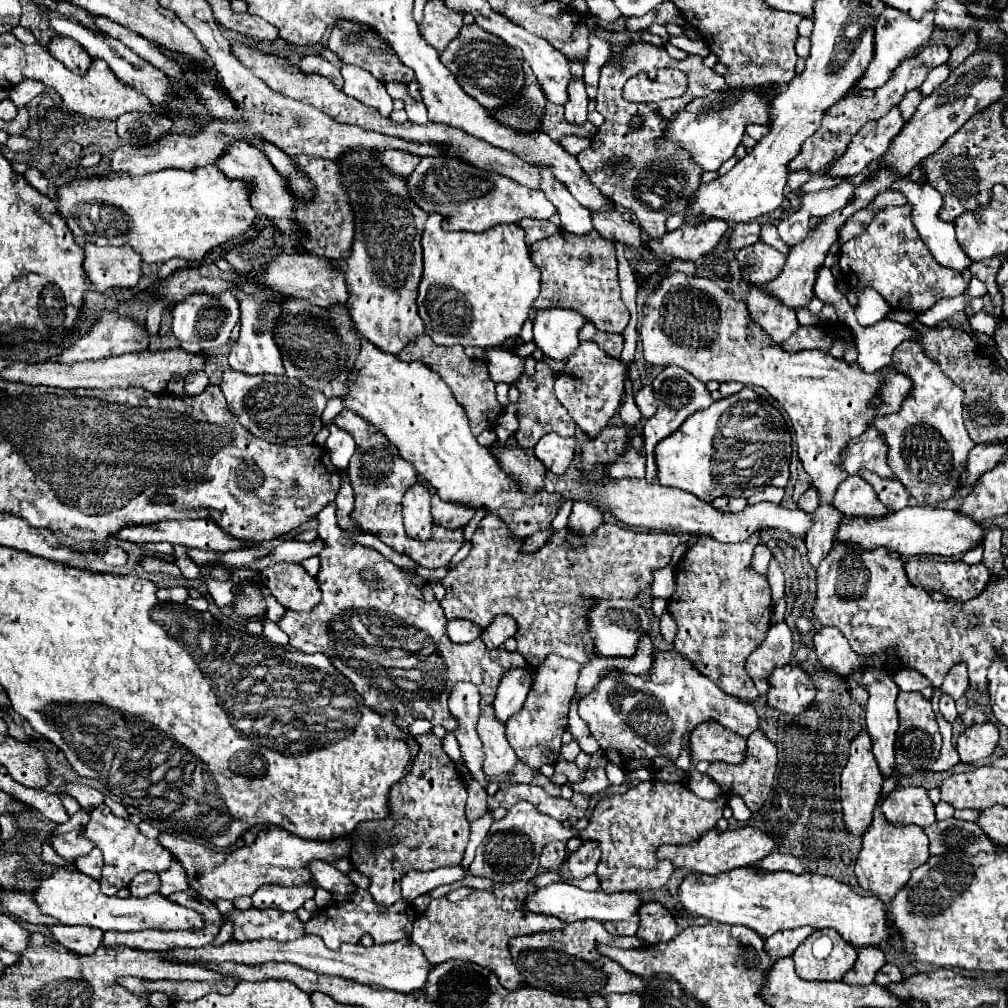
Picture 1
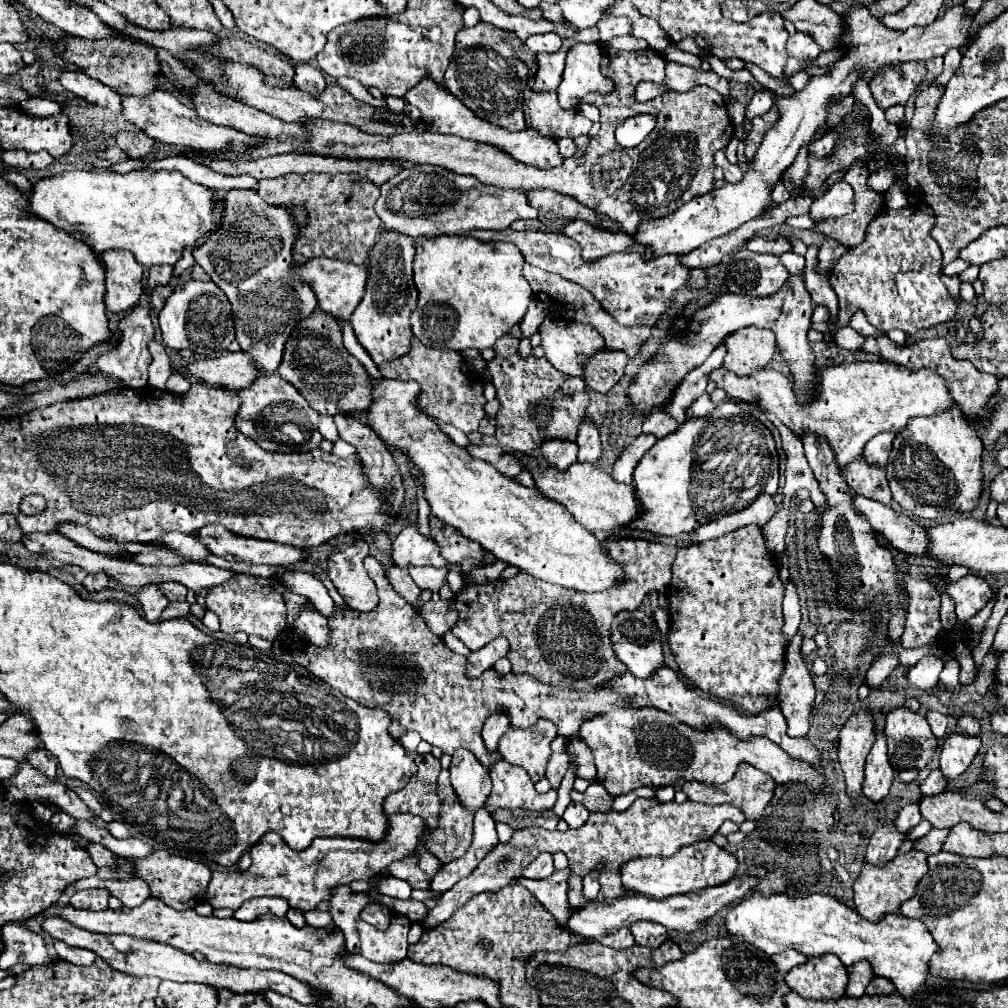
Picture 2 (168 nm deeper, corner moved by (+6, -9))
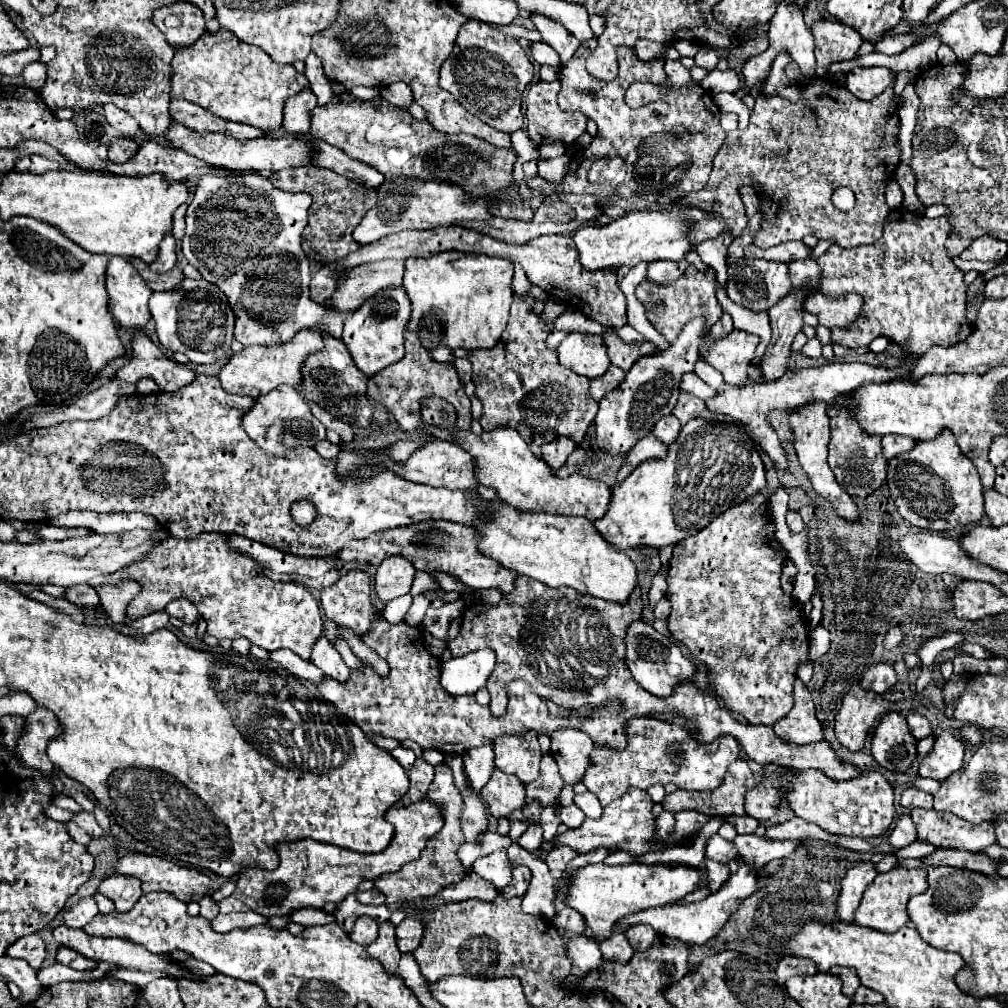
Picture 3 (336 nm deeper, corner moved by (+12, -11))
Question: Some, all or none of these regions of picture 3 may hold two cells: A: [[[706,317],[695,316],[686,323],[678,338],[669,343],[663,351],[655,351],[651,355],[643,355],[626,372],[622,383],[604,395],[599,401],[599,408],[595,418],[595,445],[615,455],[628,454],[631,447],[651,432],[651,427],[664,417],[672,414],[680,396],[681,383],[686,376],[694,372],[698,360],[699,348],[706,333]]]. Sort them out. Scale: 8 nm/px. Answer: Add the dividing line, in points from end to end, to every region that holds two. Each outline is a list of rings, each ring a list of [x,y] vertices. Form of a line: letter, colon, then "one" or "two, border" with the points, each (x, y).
A: one

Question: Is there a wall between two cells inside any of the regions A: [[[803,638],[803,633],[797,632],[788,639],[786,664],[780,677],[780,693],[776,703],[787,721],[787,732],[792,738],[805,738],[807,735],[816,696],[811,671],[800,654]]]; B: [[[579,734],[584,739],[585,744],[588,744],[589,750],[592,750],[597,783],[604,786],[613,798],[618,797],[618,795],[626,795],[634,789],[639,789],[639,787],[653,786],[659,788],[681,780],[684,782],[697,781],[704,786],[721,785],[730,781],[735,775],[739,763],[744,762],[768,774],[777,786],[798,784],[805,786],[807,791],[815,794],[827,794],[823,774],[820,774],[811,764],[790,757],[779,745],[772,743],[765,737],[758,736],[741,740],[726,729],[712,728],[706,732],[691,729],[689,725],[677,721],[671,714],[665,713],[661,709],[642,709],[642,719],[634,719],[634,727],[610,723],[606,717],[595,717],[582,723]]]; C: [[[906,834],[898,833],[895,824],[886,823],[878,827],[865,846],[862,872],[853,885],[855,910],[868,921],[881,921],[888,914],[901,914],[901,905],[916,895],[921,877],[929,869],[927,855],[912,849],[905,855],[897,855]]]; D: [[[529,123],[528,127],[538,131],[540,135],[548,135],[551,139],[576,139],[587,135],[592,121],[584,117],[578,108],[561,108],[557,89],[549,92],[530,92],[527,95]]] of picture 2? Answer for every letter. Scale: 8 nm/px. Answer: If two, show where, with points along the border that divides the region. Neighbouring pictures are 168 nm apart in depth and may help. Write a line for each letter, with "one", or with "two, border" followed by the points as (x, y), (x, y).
A: one
B: one
C: two, border (897, 855), (880, 865), (864, 862)
D: one

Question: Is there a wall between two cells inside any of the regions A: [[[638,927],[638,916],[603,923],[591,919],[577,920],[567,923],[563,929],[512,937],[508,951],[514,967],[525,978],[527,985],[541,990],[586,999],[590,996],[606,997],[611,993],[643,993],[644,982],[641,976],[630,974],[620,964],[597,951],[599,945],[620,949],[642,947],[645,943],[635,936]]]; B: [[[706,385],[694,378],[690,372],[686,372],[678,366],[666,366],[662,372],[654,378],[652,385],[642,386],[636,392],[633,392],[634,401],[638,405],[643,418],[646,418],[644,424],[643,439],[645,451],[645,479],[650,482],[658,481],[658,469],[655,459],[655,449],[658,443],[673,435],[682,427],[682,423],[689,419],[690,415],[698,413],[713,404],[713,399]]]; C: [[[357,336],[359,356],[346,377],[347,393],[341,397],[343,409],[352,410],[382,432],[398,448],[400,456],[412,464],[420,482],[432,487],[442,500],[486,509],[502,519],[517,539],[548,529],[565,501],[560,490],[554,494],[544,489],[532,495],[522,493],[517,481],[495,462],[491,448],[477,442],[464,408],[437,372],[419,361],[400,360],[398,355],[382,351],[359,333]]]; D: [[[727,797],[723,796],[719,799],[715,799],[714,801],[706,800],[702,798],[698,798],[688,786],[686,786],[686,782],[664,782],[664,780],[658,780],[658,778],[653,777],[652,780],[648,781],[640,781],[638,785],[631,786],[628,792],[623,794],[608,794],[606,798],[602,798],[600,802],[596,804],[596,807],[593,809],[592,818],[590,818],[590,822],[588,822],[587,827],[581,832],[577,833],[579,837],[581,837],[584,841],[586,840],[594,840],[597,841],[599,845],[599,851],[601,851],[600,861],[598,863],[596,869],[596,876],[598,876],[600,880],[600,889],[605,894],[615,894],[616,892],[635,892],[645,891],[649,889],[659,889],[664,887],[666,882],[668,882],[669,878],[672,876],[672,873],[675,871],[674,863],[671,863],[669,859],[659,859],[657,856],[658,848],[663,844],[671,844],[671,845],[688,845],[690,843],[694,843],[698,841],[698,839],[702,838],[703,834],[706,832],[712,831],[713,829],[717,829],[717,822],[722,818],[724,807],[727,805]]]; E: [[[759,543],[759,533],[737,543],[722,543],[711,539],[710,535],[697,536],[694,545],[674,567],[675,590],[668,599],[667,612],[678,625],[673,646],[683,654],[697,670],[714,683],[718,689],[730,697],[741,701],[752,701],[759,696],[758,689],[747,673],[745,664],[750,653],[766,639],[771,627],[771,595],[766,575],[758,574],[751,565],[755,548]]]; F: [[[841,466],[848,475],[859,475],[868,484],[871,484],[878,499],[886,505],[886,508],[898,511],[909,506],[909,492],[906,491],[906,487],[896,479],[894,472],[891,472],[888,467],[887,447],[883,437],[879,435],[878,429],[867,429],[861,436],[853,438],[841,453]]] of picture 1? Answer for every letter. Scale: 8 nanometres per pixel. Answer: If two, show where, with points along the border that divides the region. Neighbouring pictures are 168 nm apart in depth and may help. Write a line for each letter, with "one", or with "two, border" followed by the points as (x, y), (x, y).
A: two, border (603, 923), (602, 925), (611, 934), (634, 935)
B: two, border (651, 386), (656, 408), (655, 412), (646, 418)
C: one
D: one
E: one
F: two, border (859, 474), (862, 470), (868, 470), (882, 477), (895, 479)

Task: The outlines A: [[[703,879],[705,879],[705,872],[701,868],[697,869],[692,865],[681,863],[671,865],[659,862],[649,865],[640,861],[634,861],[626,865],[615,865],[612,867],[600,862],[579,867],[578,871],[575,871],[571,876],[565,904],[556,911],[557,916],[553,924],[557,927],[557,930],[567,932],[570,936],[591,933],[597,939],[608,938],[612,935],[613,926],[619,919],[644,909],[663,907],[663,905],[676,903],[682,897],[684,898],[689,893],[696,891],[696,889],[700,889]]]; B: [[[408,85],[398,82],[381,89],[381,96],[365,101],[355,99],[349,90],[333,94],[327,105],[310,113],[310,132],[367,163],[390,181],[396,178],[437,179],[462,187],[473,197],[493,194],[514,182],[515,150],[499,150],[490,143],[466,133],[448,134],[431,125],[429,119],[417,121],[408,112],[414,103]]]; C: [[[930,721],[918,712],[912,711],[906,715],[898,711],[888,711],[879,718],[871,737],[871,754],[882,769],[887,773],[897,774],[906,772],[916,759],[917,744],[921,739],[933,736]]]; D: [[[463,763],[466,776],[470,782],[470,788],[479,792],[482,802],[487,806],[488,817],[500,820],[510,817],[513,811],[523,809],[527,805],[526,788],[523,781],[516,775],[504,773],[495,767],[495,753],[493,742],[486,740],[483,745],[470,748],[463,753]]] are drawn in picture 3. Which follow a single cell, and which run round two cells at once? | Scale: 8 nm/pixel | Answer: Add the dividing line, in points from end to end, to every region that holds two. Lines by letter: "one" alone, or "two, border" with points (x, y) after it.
A: two, border (565, 904), (574, 908), (583, 917), (587, 932)
B: two, border (380, 96), (394, 105), (407, 110)
C: two, border (906, 717), (907, 727), (918, 742)
D: two, border (495, 767), (487, 780), (478, 791)

